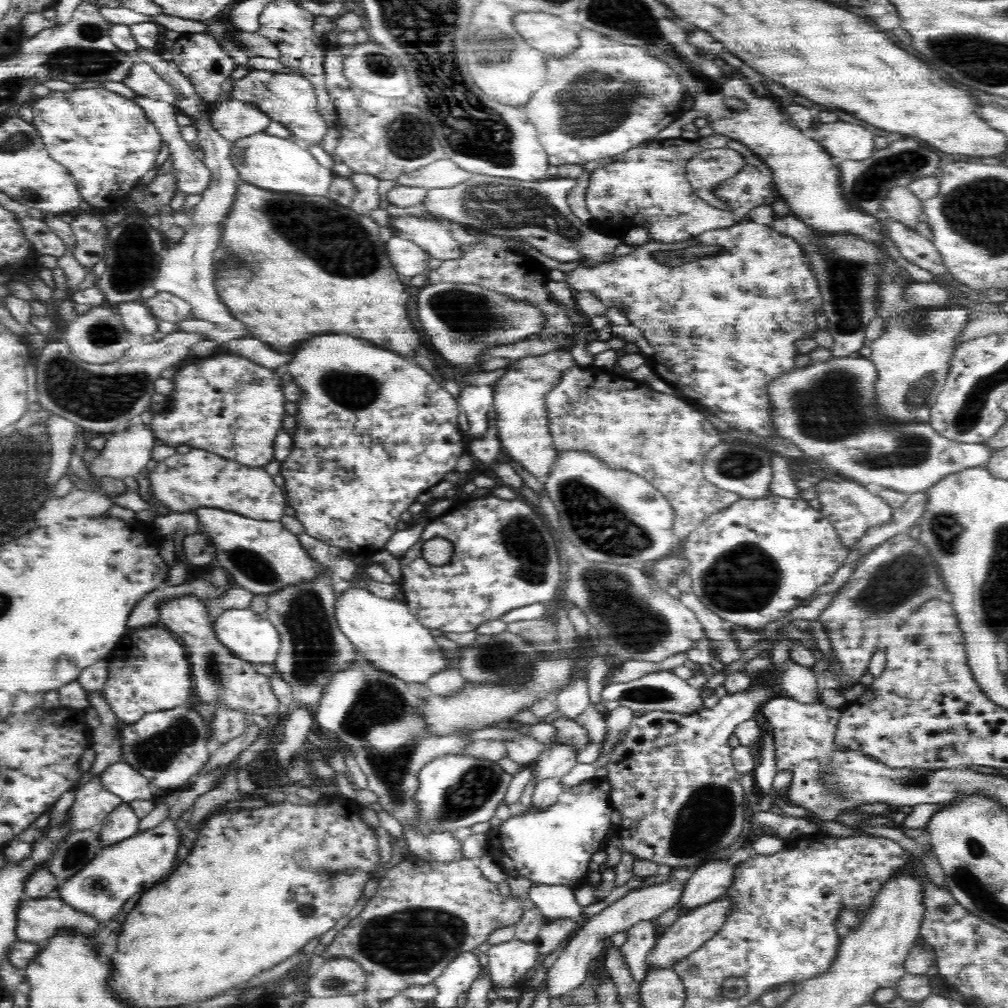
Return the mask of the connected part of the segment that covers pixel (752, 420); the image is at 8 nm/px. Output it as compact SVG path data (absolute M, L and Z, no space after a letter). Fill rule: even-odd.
M746 219L730 228L706 231L680 243L649 240L645 244L634 245L630 254L619 256L610 264L572 270L565 282L573 291L591 292L608 308L623 306L629 323L638 327L650 346L654 347L650 359L653 370L686 398L692 398L696 406L706 406L712 414L736 430L756 436L775 434L767 388L780 375L795 370L794 358L799 352L794 342L815 335L818 325L814 311L823 306L816 274L793 238L778 234L771 225ZM688 246L722 246L722 249L672 268L659 264L652 257L653 252L684 250Z

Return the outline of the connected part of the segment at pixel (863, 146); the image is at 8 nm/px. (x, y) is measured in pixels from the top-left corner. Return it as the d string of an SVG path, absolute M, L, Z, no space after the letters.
M850 122L822 124L818 130L810 130L812 140L818 140L826 152L844 160L866 160L874 152L874 134L864 126Z

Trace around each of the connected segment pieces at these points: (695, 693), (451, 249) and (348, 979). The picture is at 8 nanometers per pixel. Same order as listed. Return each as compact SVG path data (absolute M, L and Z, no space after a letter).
M656 670L650 674L644 674L642 678L628 683L605 685L602 690L601 701L595 704L602 712L602 703L608 700L618 700L619 704L634 710L642 712L652 712L656 710L666 712L678 712L694 714L704 708L704 698L701 696L701 690L693 688L686 680L678 678L671 670Z
M391 216L391 218L389 226L395 233L410 238L420 248L429 252L431 258L447 261L463 255L462 244L454 240L446 222L414 218L414 216L398 218Z
M328 958L309 980L307 990L312 997L352 996L362 993L365 982L364 969L356 961Z

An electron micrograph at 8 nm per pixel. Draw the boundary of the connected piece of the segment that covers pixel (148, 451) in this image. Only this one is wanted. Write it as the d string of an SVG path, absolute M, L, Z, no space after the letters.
M142 422L128 432L112 432L105 447L91 460L89 475L92 478L137 477L150 462L157 443L154 432Z

